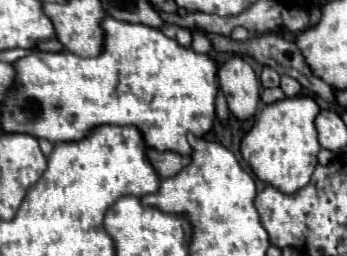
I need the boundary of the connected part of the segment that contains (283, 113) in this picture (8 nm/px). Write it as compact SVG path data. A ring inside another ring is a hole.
M303 95L285 97L283 101L261 107L251 131L241 139L241 155L261 181L287 195L303 189L309 183L317 165L317 153L321 149L313 125L317 113L319 105L311 97Z

